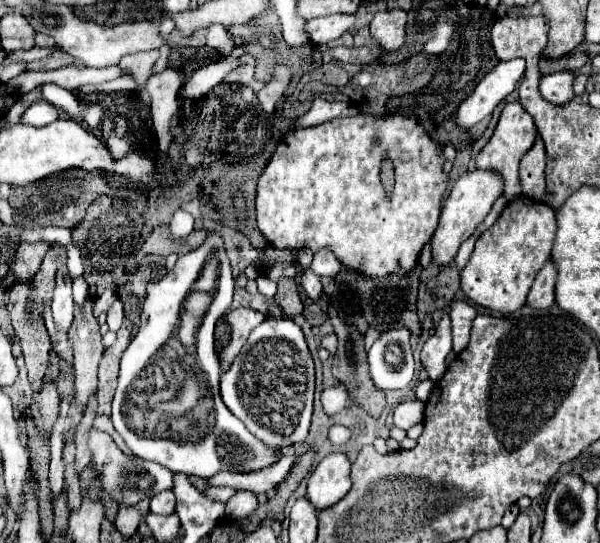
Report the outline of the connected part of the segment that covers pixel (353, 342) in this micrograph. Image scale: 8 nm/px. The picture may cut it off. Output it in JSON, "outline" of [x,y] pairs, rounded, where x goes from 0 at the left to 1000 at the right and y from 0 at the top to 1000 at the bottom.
{"outline":[[[548,564],[548,586],[555,593],[555,604],[558,604],[558,615],[562,615],[562,648],[555,656],[555,692],[575,707],[582,715],[582,726],[585,726],[585,737],[598,748],[605,748],[622,770],[632,770],[638,751],[642,751],[642,722],[632,718],[622,703],[622,696],[615,692],[615,670],[612,670],[612,652],[608,652],[608,637],[605,637],[605,615],[598,615],[592,608],[592,600],[582,600],[575,597],[562,571],[555,564]]]}

